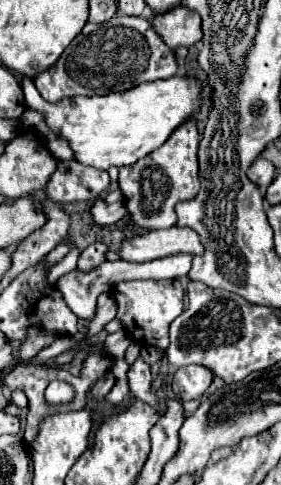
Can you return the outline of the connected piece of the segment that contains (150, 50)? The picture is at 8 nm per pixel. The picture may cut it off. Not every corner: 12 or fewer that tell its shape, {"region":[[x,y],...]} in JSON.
{"region":[[141,16],[87,22],[35,76],[47,102],[177,72]]}

